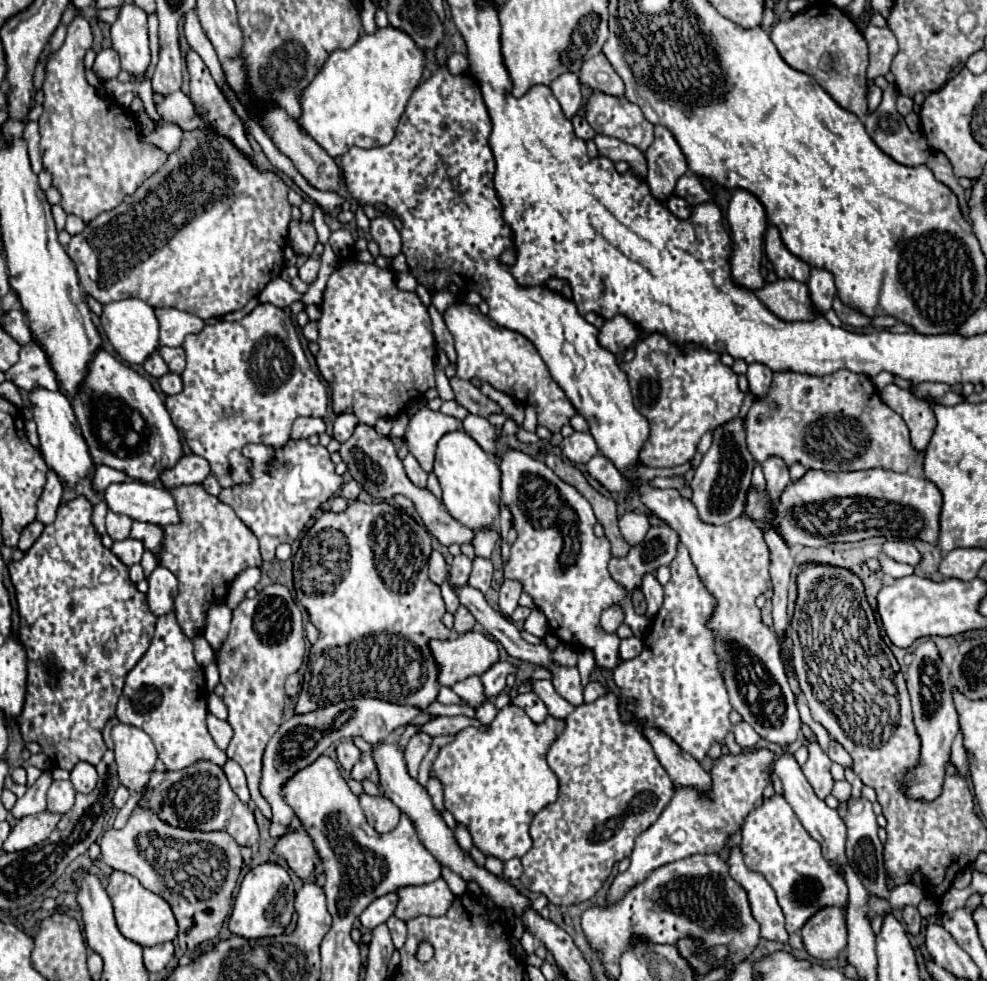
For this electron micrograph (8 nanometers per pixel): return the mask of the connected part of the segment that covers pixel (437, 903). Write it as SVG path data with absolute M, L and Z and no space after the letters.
M436 880L422 886L410 886L398 890L400 902L396 906L396 916L404 922L418 916L444 916L454 902L454 894L450 892L446 880Z

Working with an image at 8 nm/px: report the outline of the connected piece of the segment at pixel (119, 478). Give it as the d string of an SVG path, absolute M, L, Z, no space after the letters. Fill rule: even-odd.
M104 464L96 465L96 474L94 474L94 486L98 490L104 490L106 486L110 486L110 482L124 482L128 476L122 474L120 470L114 470L110 466Z

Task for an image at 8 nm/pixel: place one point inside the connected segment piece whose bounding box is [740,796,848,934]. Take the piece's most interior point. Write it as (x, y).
(775, 844)

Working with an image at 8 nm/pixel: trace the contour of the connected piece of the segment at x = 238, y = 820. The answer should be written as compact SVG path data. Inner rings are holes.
M196 760L194 764L182 770L152 772L142 798L138 800L140 808L150 808L158 818L170 826L180 826L186 830L228 832L240 846L252 846L258 842L258 826L254 814L246 804L238 800L234 790L228 784L224 770L208 760Z

